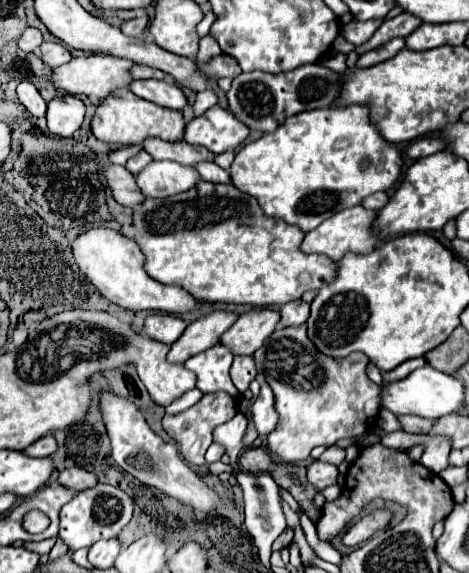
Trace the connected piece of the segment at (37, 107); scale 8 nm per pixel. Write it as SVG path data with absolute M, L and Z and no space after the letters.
M21 82L17 86L17 96L19 96L19 102L37 118L45 116L45 110L47 110L47 102L41 98L39 90L31 84L31 82Z

